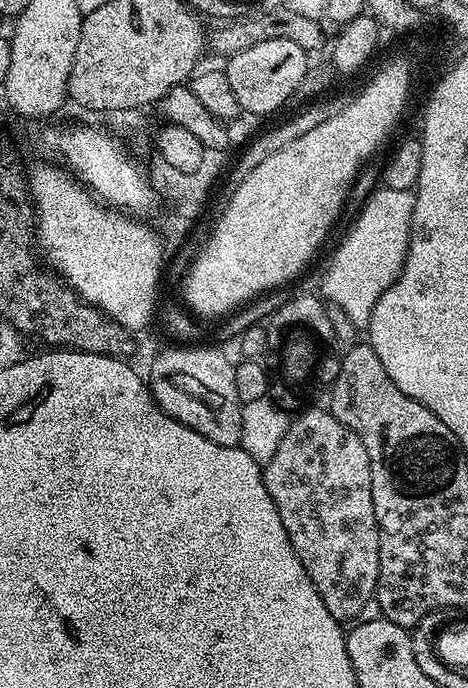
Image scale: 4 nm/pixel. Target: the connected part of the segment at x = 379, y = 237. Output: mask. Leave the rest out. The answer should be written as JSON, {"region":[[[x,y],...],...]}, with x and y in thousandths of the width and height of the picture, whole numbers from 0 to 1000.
{"region":[[[818,270],[778,297],[778,304],[761,314],[752,333],[735,343],[735,350],[718,360],[701,391],[688,395],[690,420],[688,430],[703,443],[729,446],[739,453],[741,462],[763,474],[784,472],[786,464],[795,461],[799,445],[825,422],[855,401],[863,385],[863,376],[872,368],[872,347],[880,344],[880,313],[885,311],[887,278],[833,276]]]}

